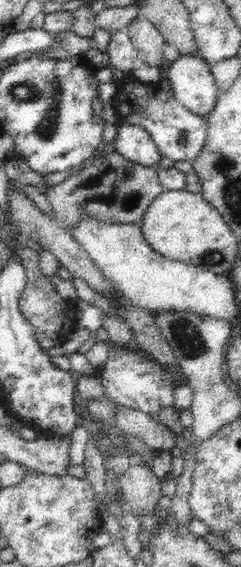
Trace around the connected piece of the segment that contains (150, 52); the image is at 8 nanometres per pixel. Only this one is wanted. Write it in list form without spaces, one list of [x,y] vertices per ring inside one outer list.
[[[134,19],[127,27],[130,39],[143,65],[160,67],[166,59],[162,56],[163,35],[147,19]]]

